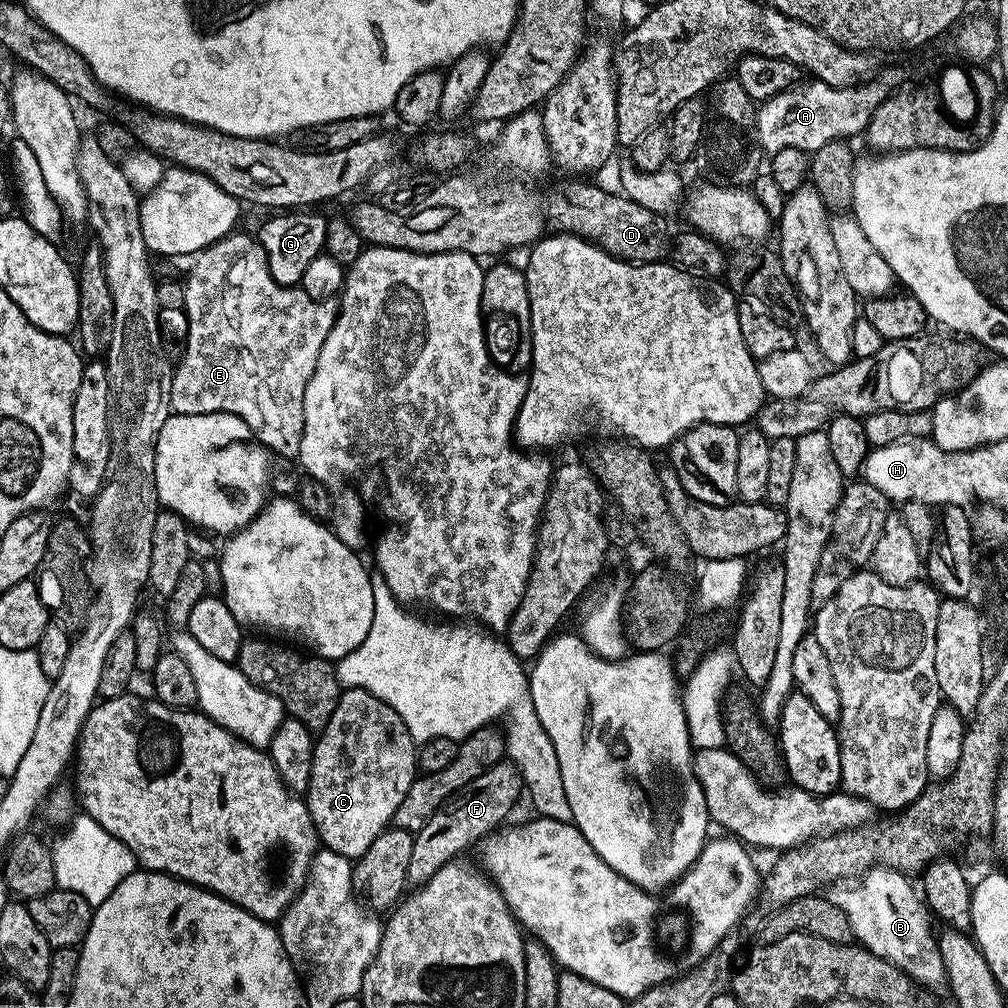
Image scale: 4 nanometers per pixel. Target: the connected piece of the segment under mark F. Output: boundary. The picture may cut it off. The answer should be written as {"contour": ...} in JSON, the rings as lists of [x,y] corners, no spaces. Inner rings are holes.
{"contour":[[[501,762],[490,766],[486,774],[478,774],[474,782],[462,786],[444,805],[422,826],[422,830],[412,837],[414,850],[410,854],[408,884],[419,886],[425,884],[442,866],[453,863],[468,847],[479,845],[505,823],[512,812],[516,799],[522,796],[520,771],[511,762]]]}

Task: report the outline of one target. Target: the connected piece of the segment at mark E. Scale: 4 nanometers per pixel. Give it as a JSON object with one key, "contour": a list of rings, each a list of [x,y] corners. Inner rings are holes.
{"contour":[[[240,231],[223,236],[199,253],[191,261],[193,264],[188,272],[188,281],[183,281],[185,300],[182,308],[188,316],[189,330],[185,338],[184,353],[172,373],[171,411],[177,416],[215,412],[234,414],[242,418],[246,426],[250,426],[256,439],[269,453],[296,458],[299,457],[302,446],[306,386],[314,374],[314,366],[318,366],[322,342],[326,342],[326,334],[330,334],[336,321],[338,304],[335,299],[310,298],[310,294],[306,294],[299,286],[274,282],[268,269],[266,250],[260,245],[259,239]],[[252,358],[260,358],[260,366],[274,368],[274,376],[272,372],[262,370],[260,378],[252,378],[252,372],[258,370],[250,368],[252,362],[244,362]]]}

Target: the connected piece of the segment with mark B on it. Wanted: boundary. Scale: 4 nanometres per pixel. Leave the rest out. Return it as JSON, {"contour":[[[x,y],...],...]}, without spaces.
{"contour":[[[873,866],[859,877],[856,883],[860,884],[854,885],[853,888],[842,889],[840,893],[835,894],[834,901],[842,910],[842,914],[846,914],[853,937],[863,947],[869,948],[878,958],[901,968],[911,980],[915,980],[922,987],[929,990],[937,990],[936,988],[940,987],[943,989],[948,975],[942,962],[938,936],[935,931],[932,933],[933,921],[922,901],[921,893],[917,889],[915,892],[908,880],[911,879],[905,873],[895,872],[892,868]]]}

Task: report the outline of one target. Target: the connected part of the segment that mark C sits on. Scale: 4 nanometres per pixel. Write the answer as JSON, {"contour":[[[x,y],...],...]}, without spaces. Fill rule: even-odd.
{"contour":[[[344,688],[334,706],[334,714],[330,714],[326,726],[318,733],[315,745],[310,786],[306,793],[308,813],[316,827],[319,843],[334,850],[334,854],[342,854],[355,862],[370,850],[374,838],[392,824],[394,810],[402,806],[402,798],[406,798],[415,782],[418,775],[417,741],[413,740],[410,730],[406,730],[406,722],[402,722],[399,714],[386,706],[386,702],[361,688]]]}

